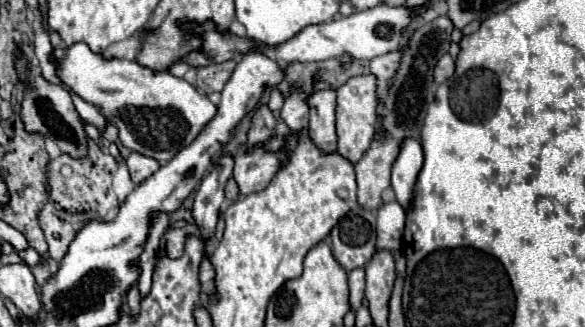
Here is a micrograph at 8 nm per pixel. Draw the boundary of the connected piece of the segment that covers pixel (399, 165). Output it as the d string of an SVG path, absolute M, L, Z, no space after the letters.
M404 138L400 144L398 158L392 166L392 188L396 192L396 200L408 208L412 200L412 188L416 182L416 176L422 168L424 152L420 150L420 142L416 138Z

